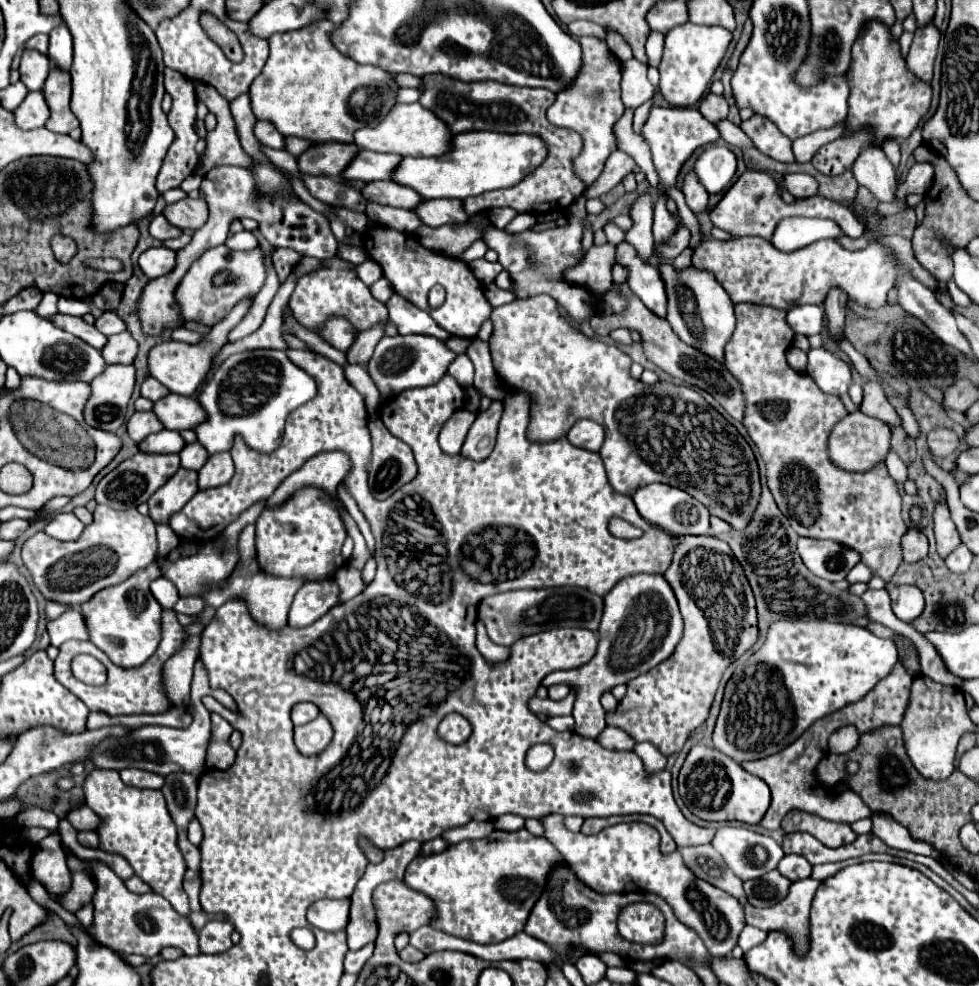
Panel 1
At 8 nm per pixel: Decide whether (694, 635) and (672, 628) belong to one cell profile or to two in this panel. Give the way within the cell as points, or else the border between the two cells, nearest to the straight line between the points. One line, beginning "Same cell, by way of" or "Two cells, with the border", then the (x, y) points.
Two cells, with the border (642, 674), (657, 667), (666, 659), (671, 658), (679, 647), (685, 631), (678, 600), (664, 575)

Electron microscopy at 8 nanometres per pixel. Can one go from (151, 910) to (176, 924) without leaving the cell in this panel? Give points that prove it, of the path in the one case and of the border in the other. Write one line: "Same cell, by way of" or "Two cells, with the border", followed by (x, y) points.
Same cell, by way of (165, 917)

